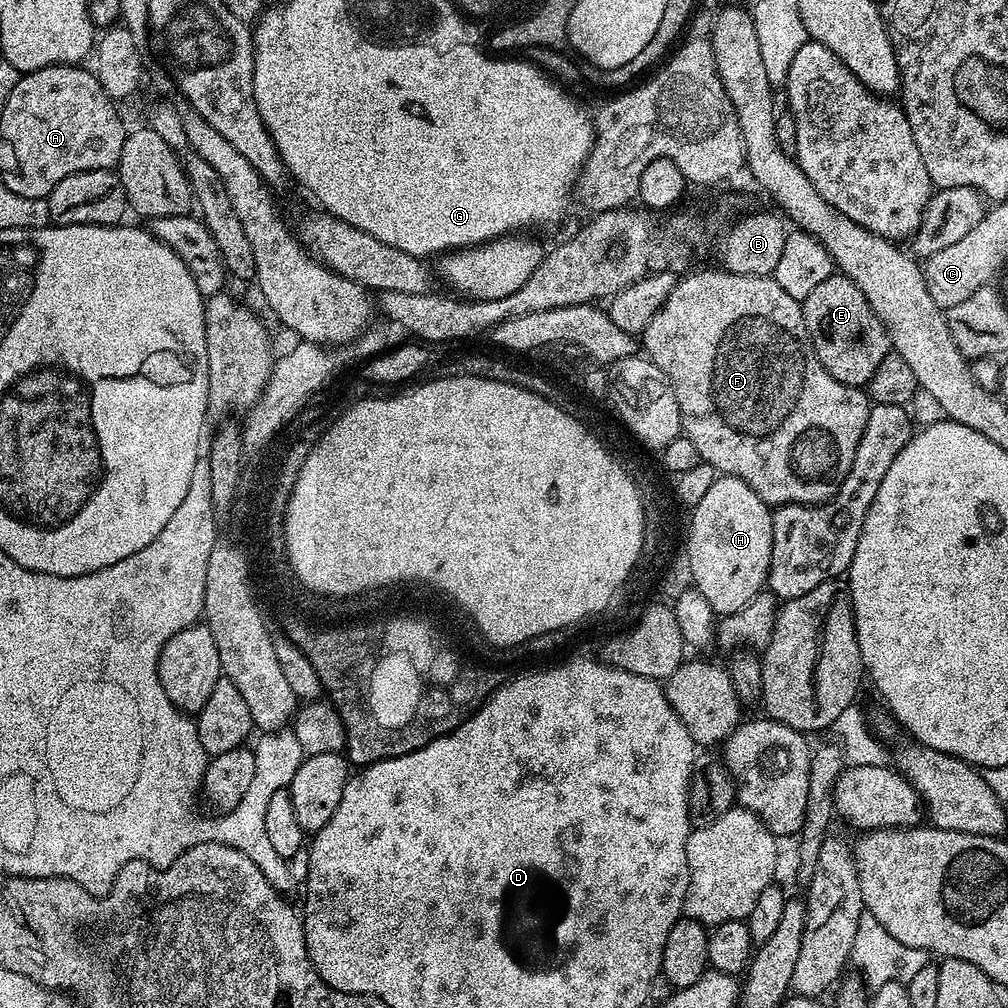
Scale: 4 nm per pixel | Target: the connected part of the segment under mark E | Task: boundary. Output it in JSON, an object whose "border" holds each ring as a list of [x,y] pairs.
{"border":[[[833,274],[821,282],[802,301],[804,321],[808,337],[812,339],[812,350],[822,362],[824,369],[838,382],[852,388],[867,386],[874,378],[875,371],[882,366],[892,343],[883,322],[874,314],[866,294],[850,282],[850,278]]]}

